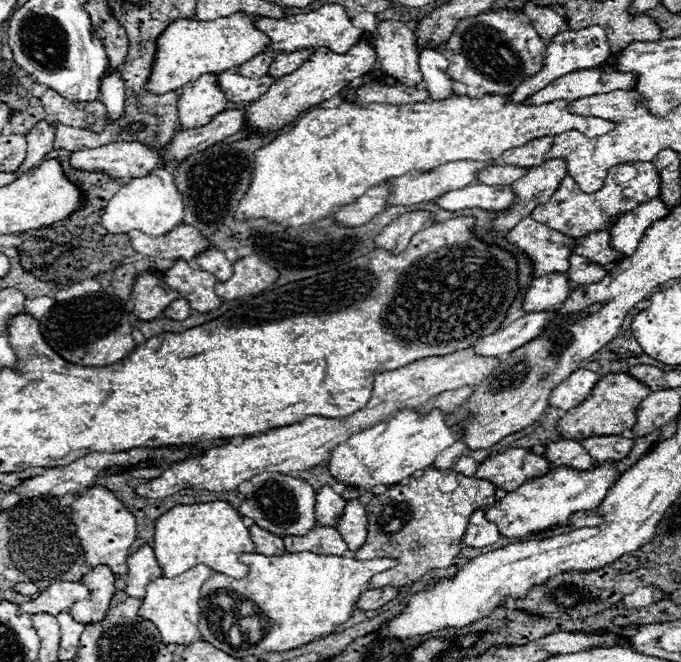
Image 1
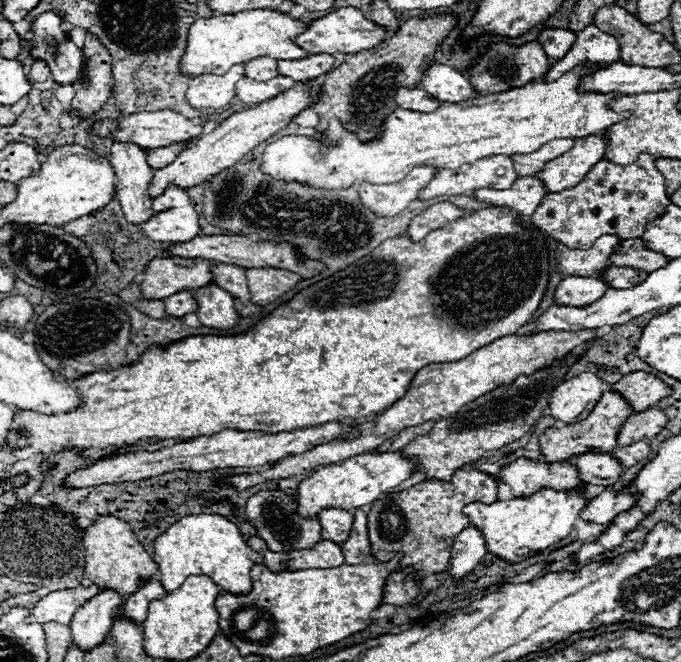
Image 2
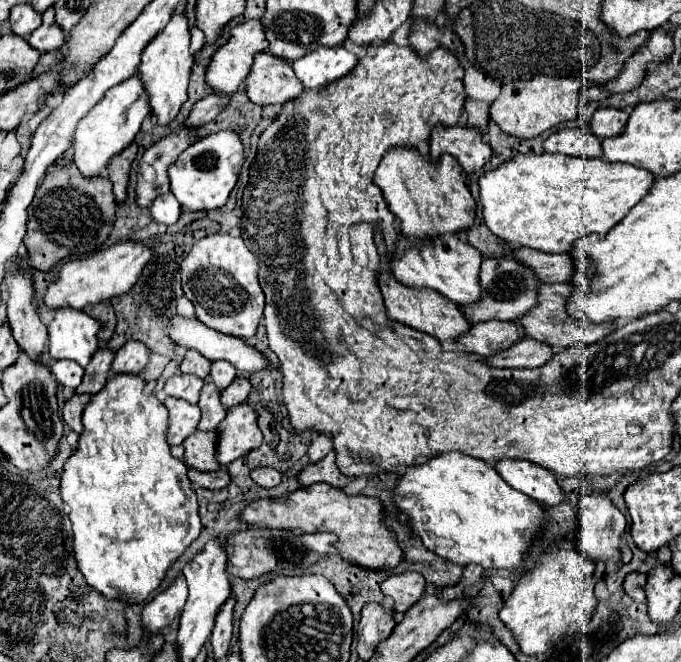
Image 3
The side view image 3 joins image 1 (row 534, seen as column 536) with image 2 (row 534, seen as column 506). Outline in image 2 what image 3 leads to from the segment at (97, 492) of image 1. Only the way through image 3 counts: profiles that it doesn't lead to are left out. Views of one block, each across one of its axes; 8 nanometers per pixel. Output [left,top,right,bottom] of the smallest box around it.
[82,516,158,596]

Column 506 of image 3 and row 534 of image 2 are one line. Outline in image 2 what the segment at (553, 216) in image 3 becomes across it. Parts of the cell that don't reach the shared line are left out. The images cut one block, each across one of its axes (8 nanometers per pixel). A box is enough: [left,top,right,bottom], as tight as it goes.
[154,514,264,594]

